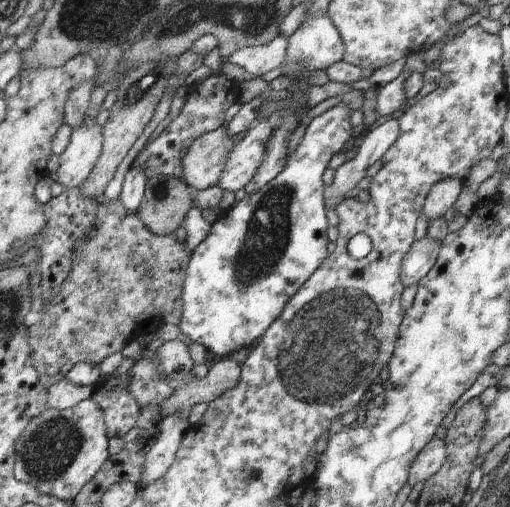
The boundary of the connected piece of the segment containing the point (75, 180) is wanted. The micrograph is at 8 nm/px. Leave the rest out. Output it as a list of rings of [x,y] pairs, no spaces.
[[[89,116],[84,117],[80,127],[72,129],[70,141],[66,149],[60,155],[60,167],[58,167],[58,180],[66,191],[72,187],[81,187],[88,179],[90,173],[96,167],[102,152],[102,127],[93,121]]]

